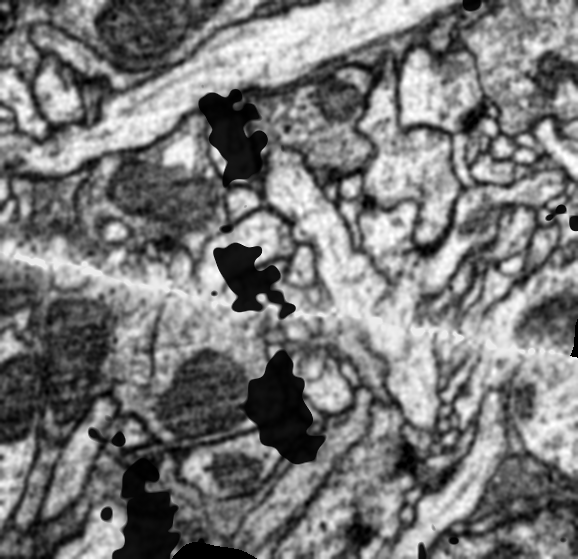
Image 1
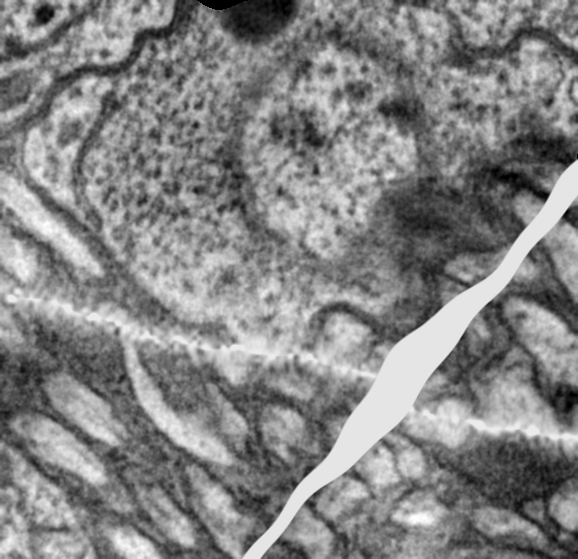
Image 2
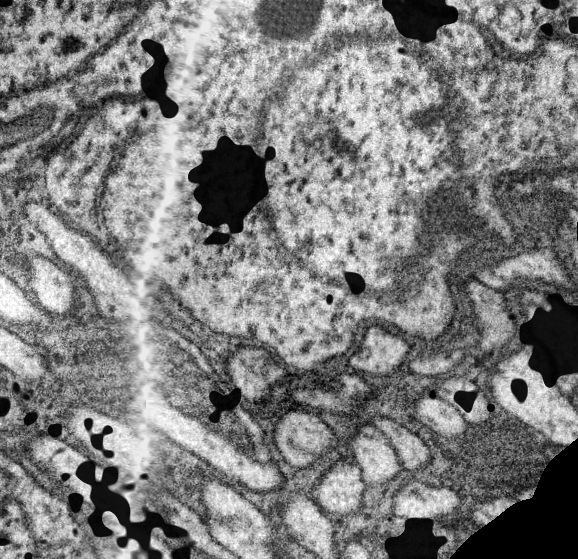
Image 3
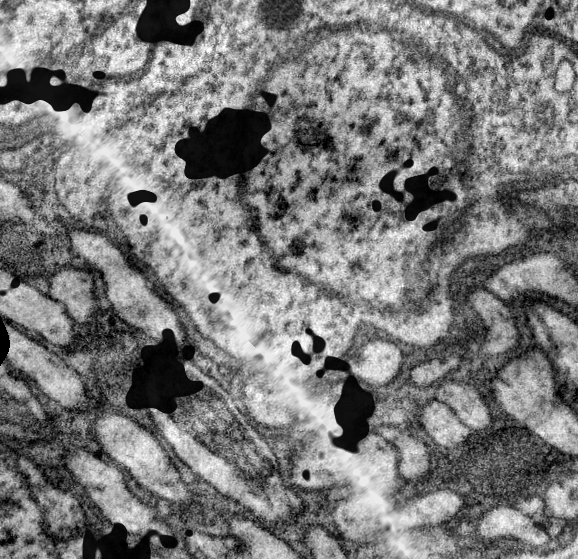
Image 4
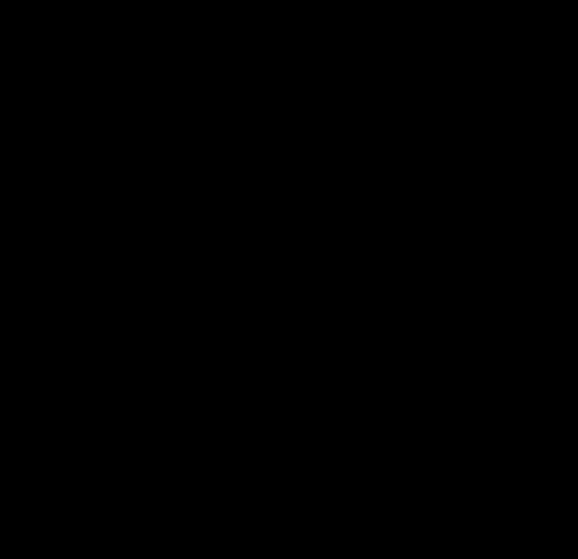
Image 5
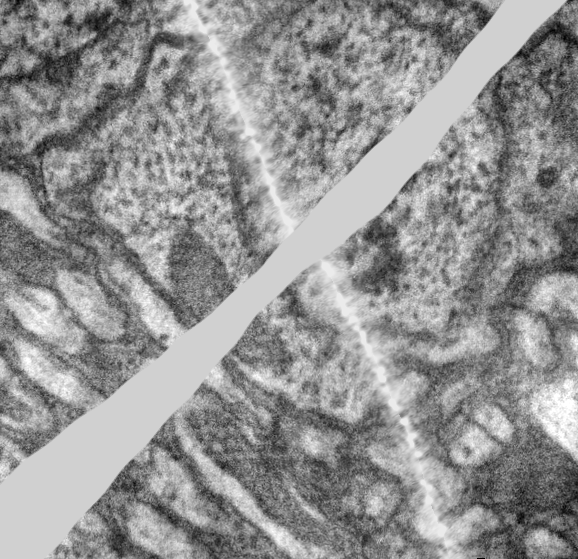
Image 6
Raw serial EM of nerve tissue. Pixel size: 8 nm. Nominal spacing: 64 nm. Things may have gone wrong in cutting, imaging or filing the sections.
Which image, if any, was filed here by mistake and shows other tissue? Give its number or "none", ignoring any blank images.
1

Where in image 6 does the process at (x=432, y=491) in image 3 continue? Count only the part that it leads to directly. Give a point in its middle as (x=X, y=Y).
(x=477, y=523)

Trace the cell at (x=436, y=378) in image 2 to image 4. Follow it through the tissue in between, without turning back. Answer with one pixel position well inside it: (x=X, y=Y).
(x=424, y=375)

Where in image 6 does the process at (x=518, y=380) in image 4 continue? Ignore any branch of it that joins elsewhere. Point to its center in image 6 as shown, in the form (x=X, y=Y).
(x=566, y=409)

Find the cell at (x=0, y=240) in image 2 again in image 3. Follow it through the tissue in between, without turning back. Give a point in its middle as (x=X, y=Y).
(x=54, y=287)

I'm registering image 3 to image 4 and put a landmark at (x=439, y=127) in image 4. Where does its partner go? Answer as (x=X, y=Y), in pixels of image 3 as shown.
(x=448, y=126)

